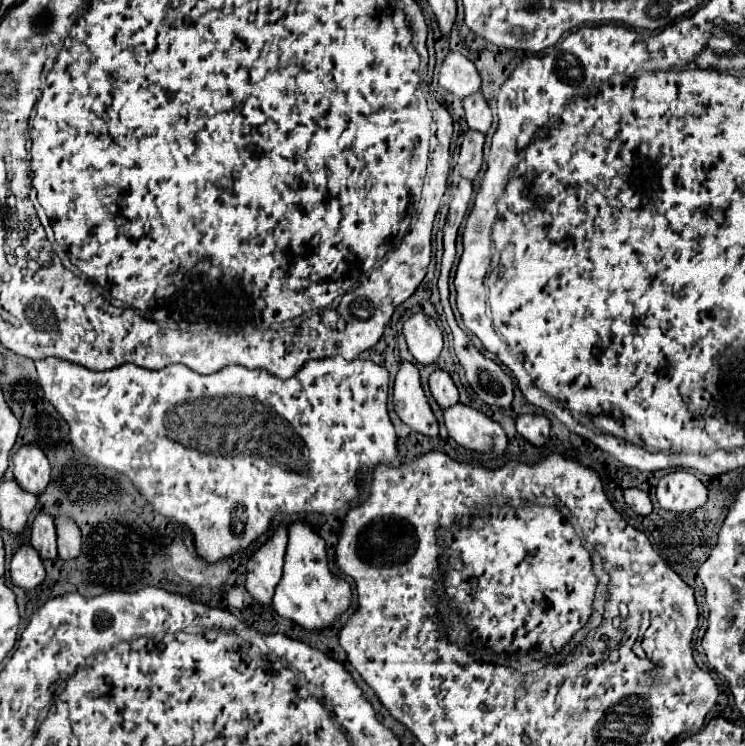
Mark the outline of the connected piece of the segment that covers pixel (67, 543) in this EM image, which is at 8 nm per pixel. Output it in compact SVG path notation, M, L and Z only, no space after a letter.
M67 517L55 519L55 525L57 525L59 559L63 559L63 561L77 559L79 557L79 551L81 551L81 531Z

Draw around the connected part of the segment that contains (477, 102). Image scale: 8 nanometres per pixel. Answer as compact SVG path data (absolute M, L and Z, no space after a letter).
M481 93L465 97L463 99L463 109L465 109L465 119L467 119L469 129L479 131L479 133L489 131L493 117L491 117L491 109L489 109L489 105L487 105L487 101Z

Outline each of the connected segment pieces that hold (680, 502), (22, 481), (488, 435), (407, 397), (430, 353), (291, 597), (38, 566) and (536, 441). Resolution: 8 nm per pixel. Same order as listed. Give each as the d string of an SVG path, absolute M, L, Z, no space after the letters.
M673 471L661 477L657 485L657 501L661 509L675 513L693 513L707 503L707 487L689 471Z
M35 445L21 447L13 455L13 465L15 465L15 471L13 471L15 481L19 483L19 487L23 487L23 491L41 495L47 489L51 467L45 453L39 447Z
M457 403L445 413L445 427L449 437L455 439L467 451L479 455L503 455L509 447L509 439L499 423L479 413L473 407Z
M407 361L401 363L399 373L395 377L393 405L395 413L407 427L427 437L439 437L439 425L423 393L419 371Z
M421 313L411 315L403 325L403 335L411 355L421 365L431 365L439 359L443 349L443 335L431 317Z
M293 523L289 527L289 545L285 555L283 579L275 589L273 609L279 617L297 623L305 631L323 631L333 627L339 617L351 607L351 585L331 573L327 561L325 541L313 533L307 523Z
M23 545L17 549L17 553L11 559L9 573L11 573L13 585L27 589L27 591L39 587L45 579L43 561L31 545Z
M521 415L517 417L519 435L533 447L543 447L549 443L549 419L545 415Z

